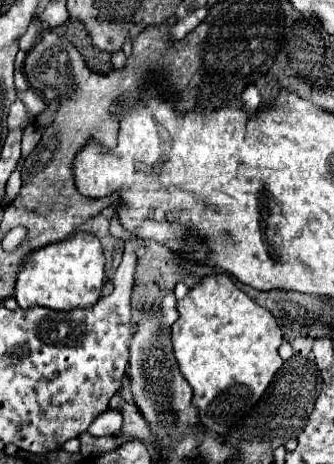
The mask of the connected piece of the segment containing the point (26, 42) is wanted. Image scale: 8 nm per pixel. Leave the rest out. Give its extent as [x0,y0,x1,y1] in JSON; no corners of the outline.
[18,21,38,51]

